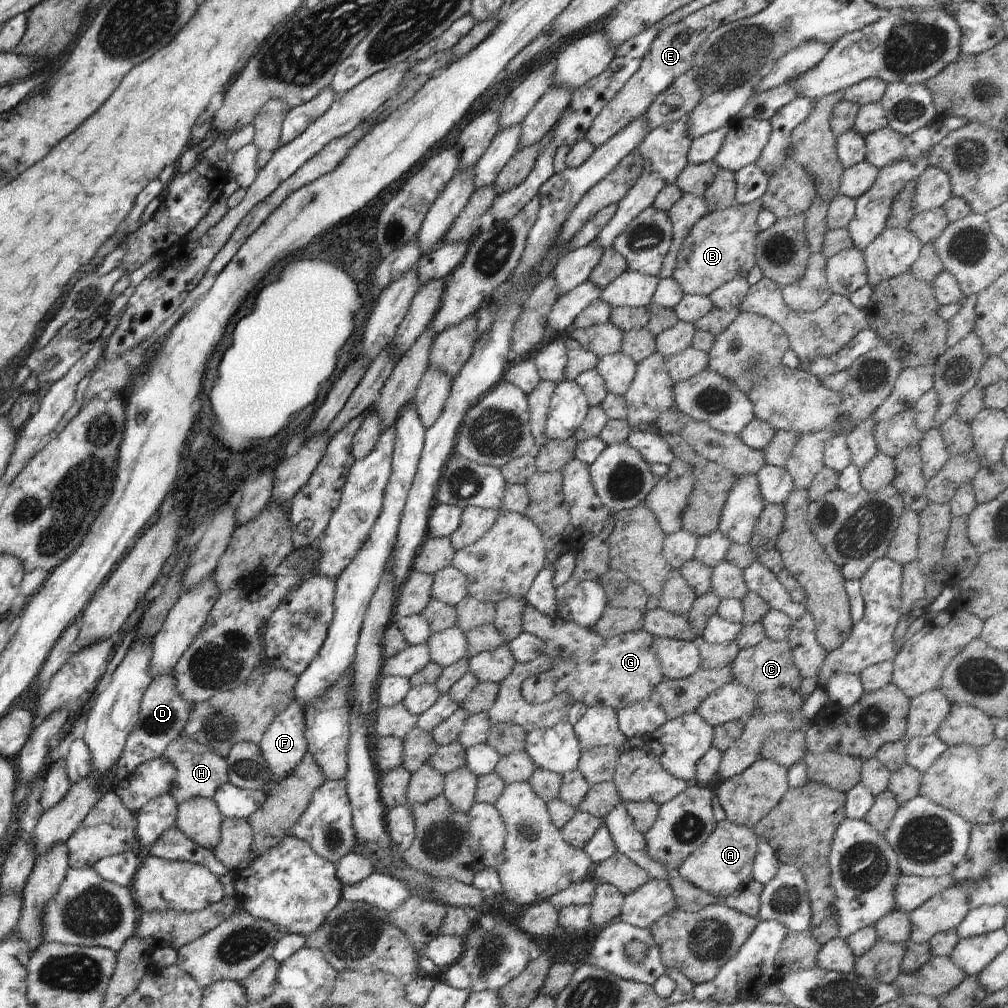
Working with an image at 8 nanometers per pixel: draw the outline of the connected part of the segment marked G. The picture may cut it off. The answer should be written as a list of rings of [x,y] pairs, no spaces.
[[[528,602],[523,608],[522,622],[524,633],[532,633],[546,643],[544,654],[553,662],[552,669],[533,675],[522,683],[521,693],[526,702],[540,704],[549,701],[556,695],[568,693],[576,701],[583,702],[588,708],[604,705],[605,707],[612,707],[614,710],[620,710],[633,702],[648,699],[652,689],[657,684],[661,684],[664,679],[660,661],[653,647],[653,636],[644,629],[605,639],[592,629],[581,627],[575,622],[564,620],[562,617],[552,618],[545,615]]]

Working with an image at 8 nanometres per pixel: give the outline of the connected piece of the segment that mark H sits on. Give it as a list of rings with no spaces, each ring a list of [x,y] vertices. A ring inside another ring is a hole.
[[[186,735],[173,740],[164,751],[162,758],[168,759],[168,762],[171,762],[176,769],[169,793],[178,804],[194,797],[212,799],[219,786],[229,782],[227,760],[213,753],[208,746],[204,746],[201,742],[193,741]]]

